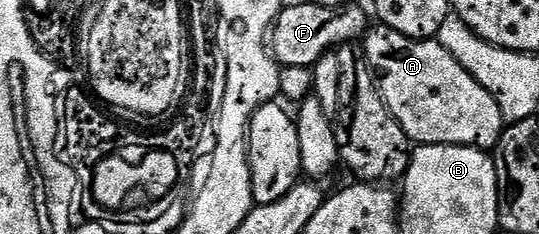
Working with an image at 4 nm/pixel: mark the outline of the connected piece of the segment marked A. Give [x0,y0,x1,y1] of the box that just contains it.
[364,25,507,151]

